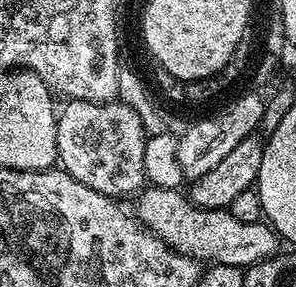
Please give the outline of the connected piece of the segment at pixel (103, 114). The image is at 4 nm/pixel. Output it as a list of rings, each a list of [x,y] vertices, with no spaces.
[[[71,99],[63,104],[58,111],[56,125],[56,149],[61,170],[76,177],[80,185],[88,185],[88,189],[96,189],[96,193],[109,195],[115,201],[121,200],[121,195],[137,196],[148,183],[144,173],[144,145],[148,136],[136,109],[132,109],[127,103],[121,101],[97,103]]]

